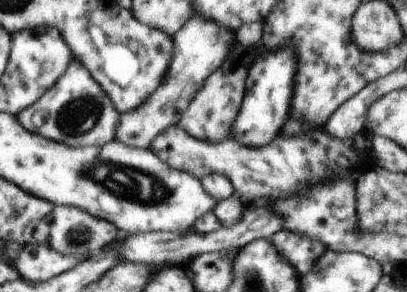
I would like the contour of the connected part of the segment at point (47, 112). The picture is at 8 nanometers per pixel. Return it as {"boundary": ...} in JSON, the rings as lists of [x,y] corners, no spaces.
{"boundary":[[[74,59],[59,80],[45,94],[16,116],[21,126],[49,140],[70,147],[103,146],[115,138],[120,113],[109,95],[99,86],[93,75]]]}

